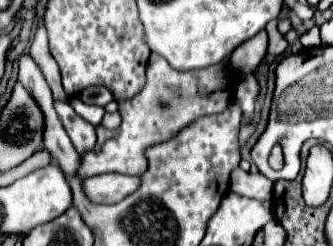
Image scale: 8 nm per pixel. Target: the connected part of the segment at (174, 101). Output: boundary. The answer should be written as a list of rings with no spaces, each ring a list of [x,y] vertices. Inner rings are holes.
[[[151,54],[147,64],[145,88],[135,98],[123,100],[123,122],[117,130],[105,130],[101,124],[95,126],[97,146],[93,146],[89,154],[81,156],[81,166],[77,174],[81,174],[83,178],[105,172],[119,172],[131,176],[143,174],[147,170],[147,160],[143,154],[147,146],[165,142],[199,116],[217,114],[229,106],[233,76],[229,74],[227,64],[229,58],[217,66],[209,66],[203,70],[177,72],[169,66],[169,62],[165,62],[165,58],[161,58],[159,54]]]

